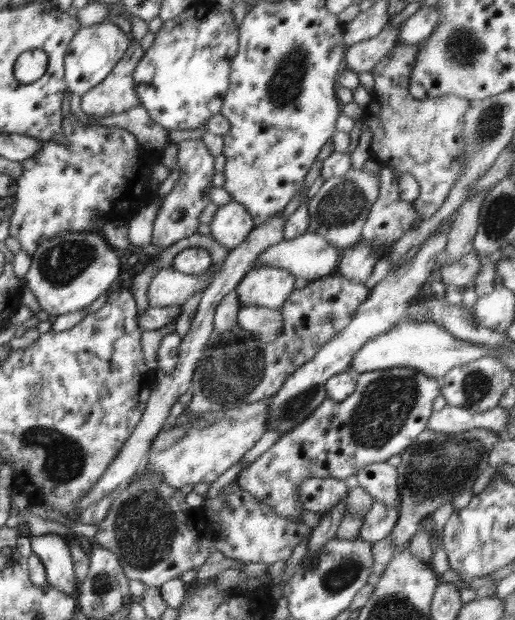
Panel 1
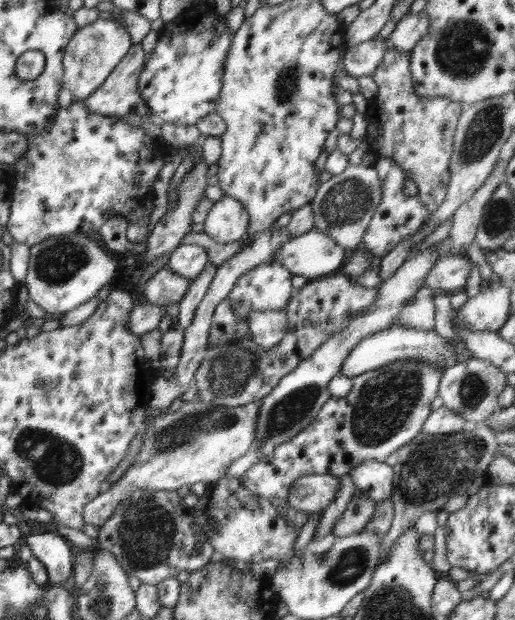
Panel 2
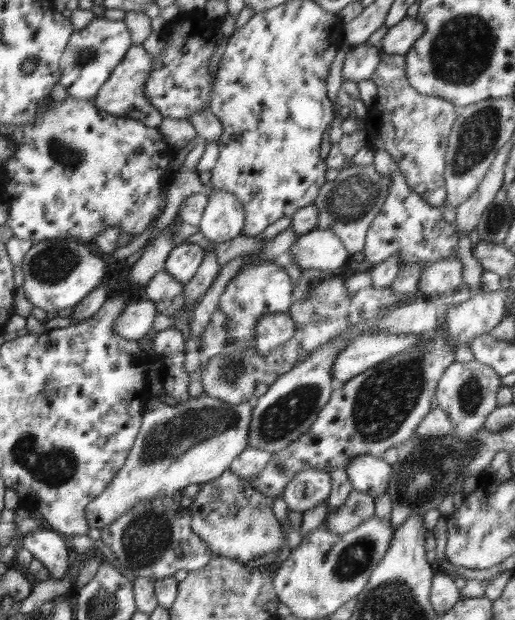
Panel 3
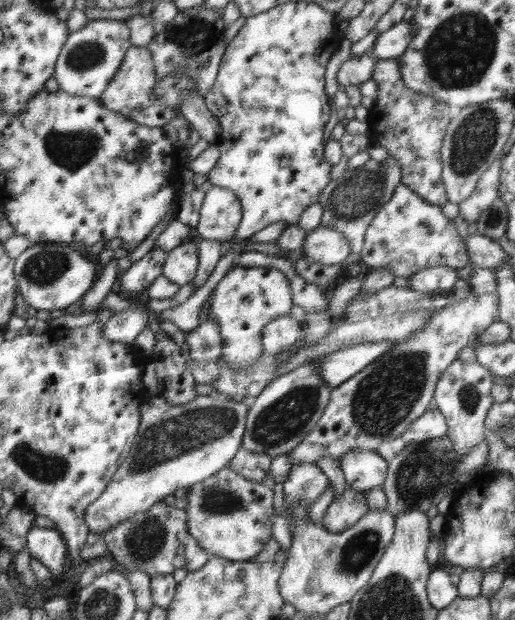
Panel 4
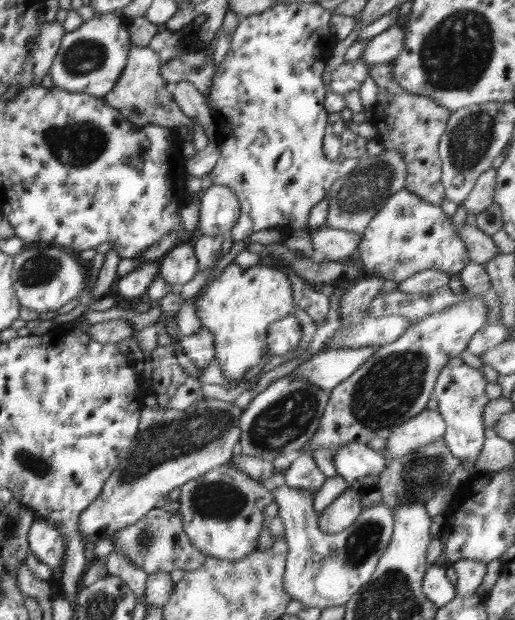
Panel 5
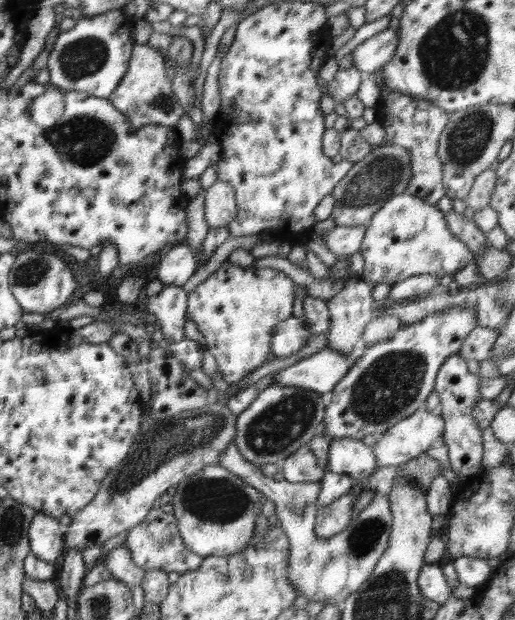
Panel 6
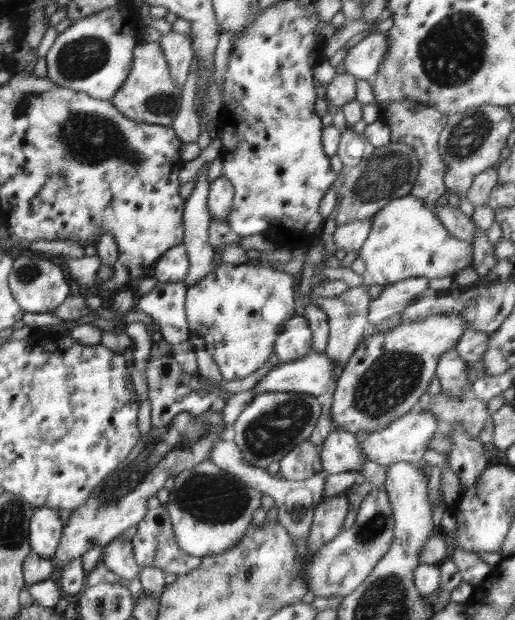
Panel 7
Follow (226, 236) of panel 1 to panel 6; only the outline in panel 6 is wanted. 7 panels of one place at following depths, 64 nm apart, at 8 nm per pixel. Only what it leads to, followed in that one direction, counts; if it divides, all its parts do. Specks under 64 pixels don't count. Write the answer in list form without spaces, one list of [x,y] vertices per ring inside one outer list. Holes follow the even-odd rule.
[[[217,180],[205,190],[204,202],[209,230],[228,227],[228,224],[236,218],[237,204],[233,188],[229,183]]]

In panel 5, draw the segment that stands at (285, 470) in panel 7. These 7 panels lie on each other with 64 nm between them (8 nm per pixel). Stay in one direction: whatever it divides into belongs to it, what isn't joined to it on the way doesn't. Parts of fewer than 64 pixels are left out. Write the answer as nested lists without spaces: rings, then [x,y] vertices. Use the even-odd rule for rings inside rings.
[[[300,450],[284,474],[285,483],[293,489],[304,489],[316,493],[321,489],[327,477],[316,467],[312,455],[307,450]]]

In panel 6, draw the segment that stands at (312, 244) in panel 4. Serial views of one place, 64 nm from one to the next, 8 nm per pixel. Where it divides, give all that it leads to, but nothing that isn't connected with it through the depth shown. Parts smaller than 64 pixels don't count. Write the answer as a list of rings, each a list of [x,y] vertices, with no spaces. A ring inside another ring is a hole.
[[[336,225],[330,231],[322,235],[322,239],[326,242],[326,246],[330,252],[333,252],[336,258],[341,254],[350,256],[354,252],[360,250],[366,226],[356,225],[353,227],[345,227]]]

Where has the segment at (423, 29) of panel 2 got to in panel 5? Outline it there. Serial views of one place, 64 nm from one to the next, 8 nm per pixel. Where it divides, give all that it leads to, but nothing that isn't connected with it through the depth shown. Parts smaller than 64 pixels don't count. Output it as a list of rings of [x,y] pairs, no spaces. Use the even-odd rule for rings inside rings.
[[[396,24],[368,40],[359,59],[363,60],[370,69],[375,64],[391,62],[398,56],[399,50],[402,50],[404,39],[406,39],[404,26]]]

